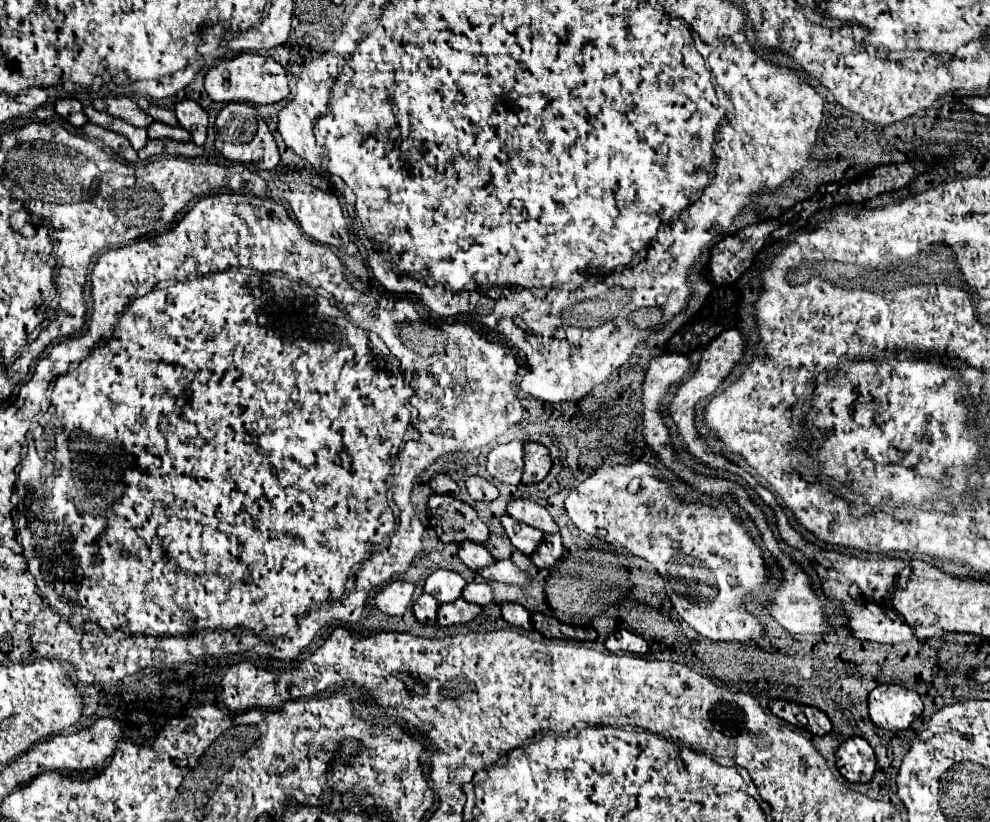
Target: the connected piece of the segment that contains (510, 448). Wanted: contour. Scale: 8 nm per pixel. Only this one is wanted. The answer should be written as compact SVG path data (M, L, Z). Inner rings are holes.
M520 440L494 446L486 460L488 474L504 484L520 484L522 468L524 468L522 454L524 454L524 448Z

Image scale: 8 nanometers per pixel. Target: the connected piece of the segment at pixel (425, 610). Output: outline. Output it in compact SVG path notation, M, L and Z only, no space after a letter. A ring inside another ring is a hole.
M420 594L418 600L414 602L414 616L422 624L436 624L436 612L438 612L438 602L430 594Z

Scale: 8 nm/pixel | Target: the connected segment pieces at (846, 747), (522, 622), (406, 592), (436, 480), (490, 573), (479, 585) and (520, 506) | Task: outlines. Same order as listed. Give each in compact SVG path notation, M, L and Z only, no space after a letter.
M852 736L836 750L836 768L848 782L870 782L876 770L876 756L870 744Z
M502 604L500 606L500 614L502 618L516 628L524 628L526 631L532 630L532 622L530 622L530 612L520 606L520 604Z
M394 580L376 592L374 602L376 608L382 610L384 614L402 616L404 610L412 604L412 594L414 594L414 584L406 580Z
M436 474L430 480L430 488L436 494L450 494L450 496L458 496L458 484L448 476L448 474Z
M498 560L492 566L478 570L478 574L482 578L486 578L488 582L496 580L496 582L506 582L506 584L516 584L516 586L530 582L530 576L520 572L520 568L516 568L516 564L512 564L512 560Z
M470 582L464 586L462 590L462 598L472 602L472 604L478 604L478 606L486 606L492 602L492 588L486 584L486 582Z
M516 498L516 500L508 502L506 512L508 512L512 518L516 518L518 522L524 522L524 524L528 524L528 526L534 526L534 528L538 528L538 530L542 530L542 532L546 532L546 534L558 532L558 526L556 526L556 522L552 520L550 512L548 512L544 506L532 502L532 500Z

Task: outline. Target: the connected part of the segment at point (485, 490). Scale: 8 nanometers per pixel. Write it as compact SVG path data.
M470 476L466 480L466 490L474 500L484 500L484 502L492 502L498 496L498 488L480 476Z

